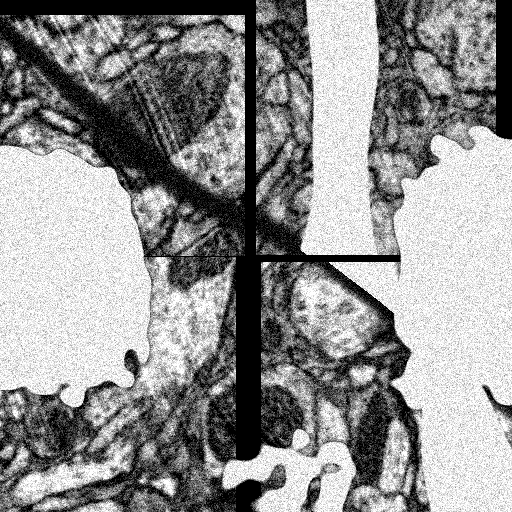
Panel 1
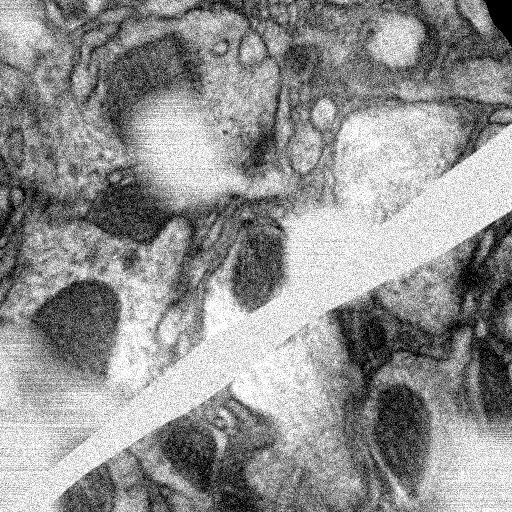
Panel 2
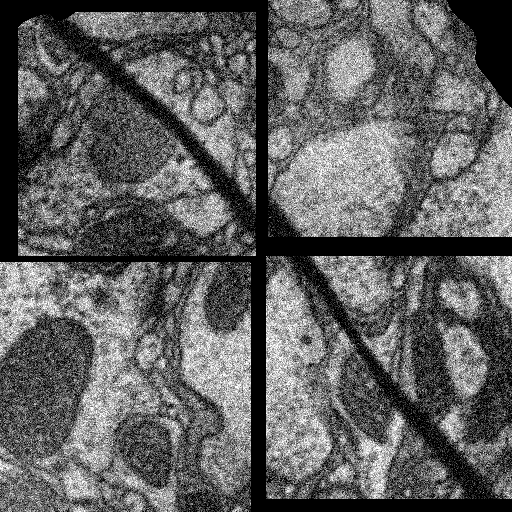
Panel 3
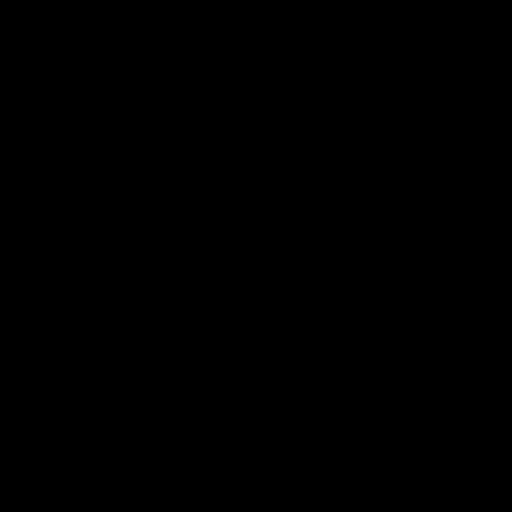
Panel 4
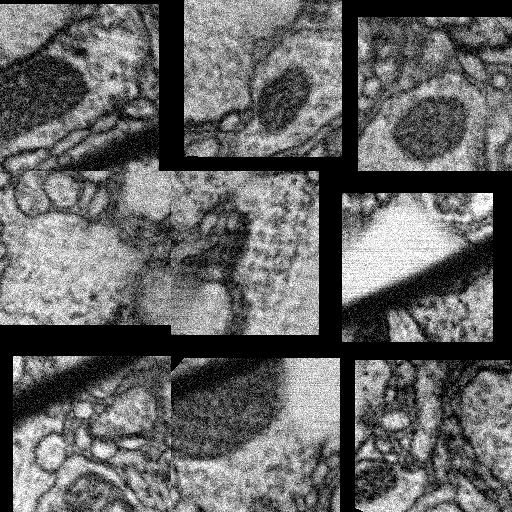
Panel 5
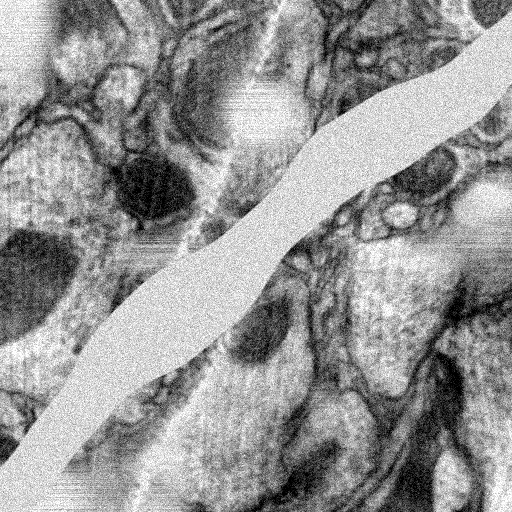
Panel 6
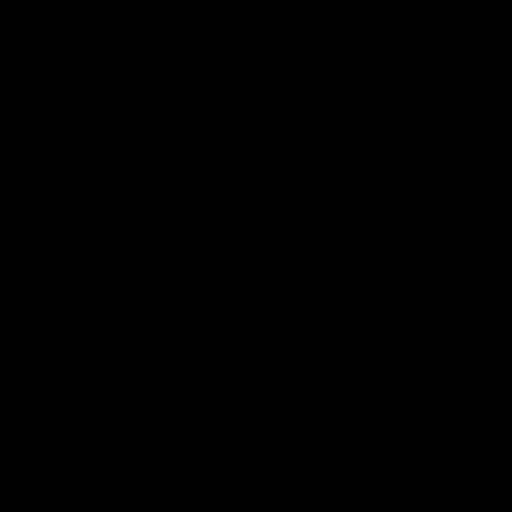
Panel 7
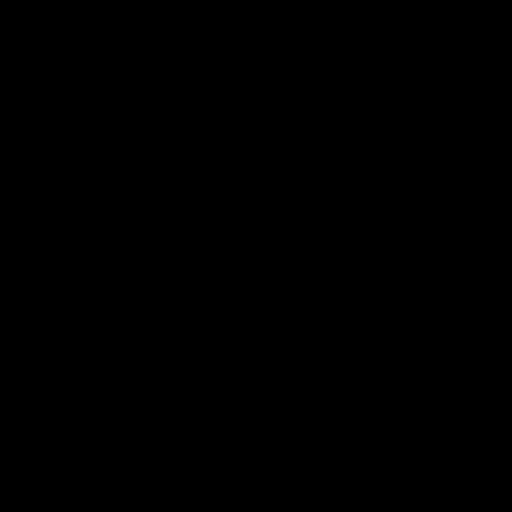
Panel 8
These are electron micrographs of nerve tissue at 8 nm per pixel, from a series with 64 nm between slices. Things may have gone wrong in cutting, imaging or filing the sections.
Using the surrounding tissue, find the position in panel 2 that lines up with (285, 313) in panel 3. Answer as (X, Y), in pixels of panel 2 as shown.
(323, 346)

